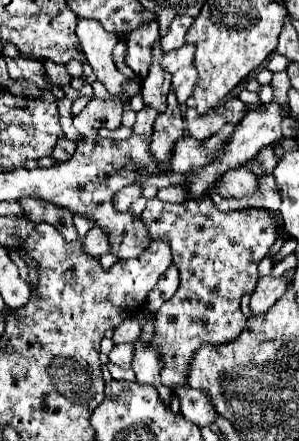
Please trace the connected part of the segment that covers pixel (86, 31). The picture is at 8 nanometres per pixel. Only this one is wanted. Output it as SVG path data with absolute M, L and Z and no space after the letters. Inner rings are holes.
M78 17L76 34L79 34L81 46L87 54L87 62L91 64L97 80L107 88L109 94L119 96L123 102L123 126L135 124L135 112L131 110L131 98L125 94L123 86L129 78L119 72L113 60L113 48L119 42L117 34L107 32L99 22L93 19Z

